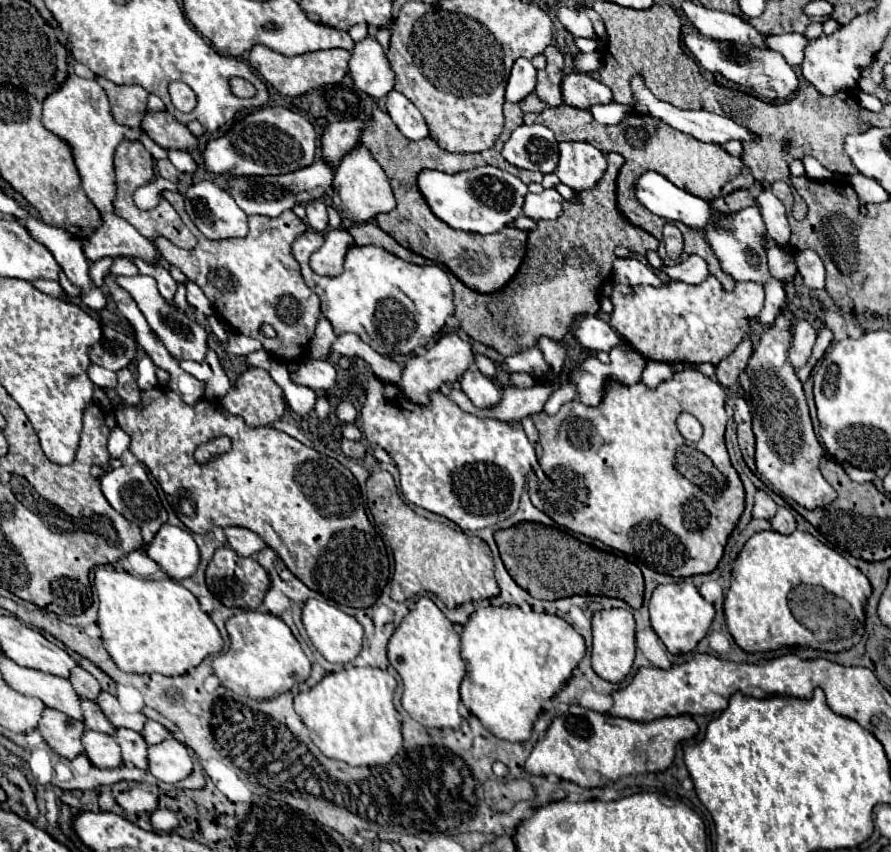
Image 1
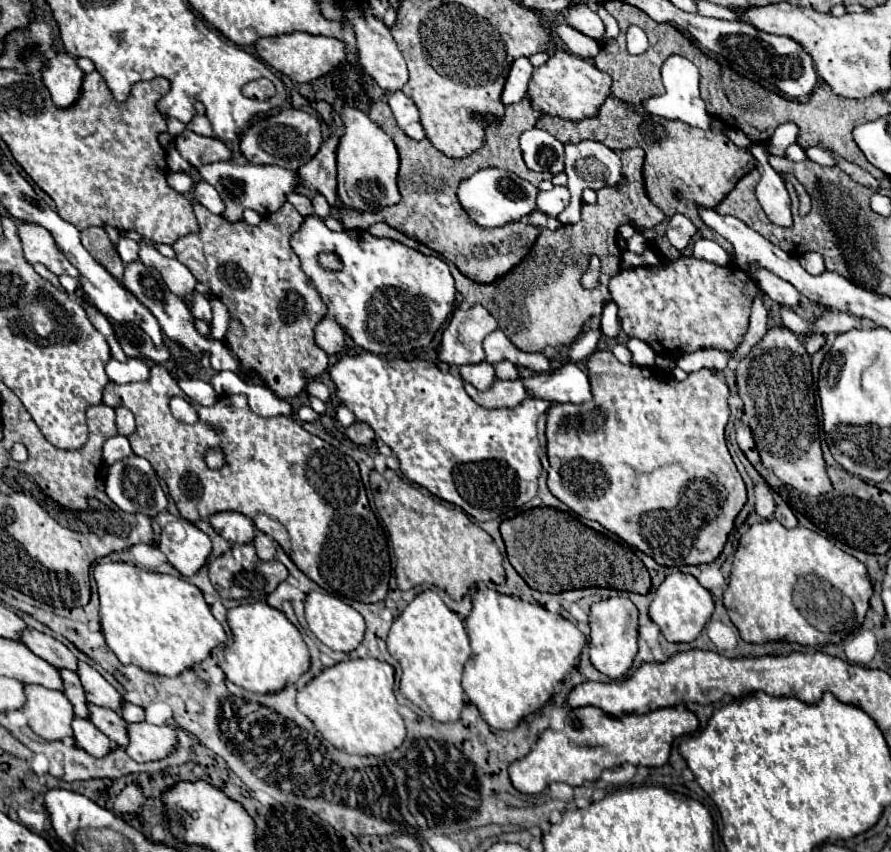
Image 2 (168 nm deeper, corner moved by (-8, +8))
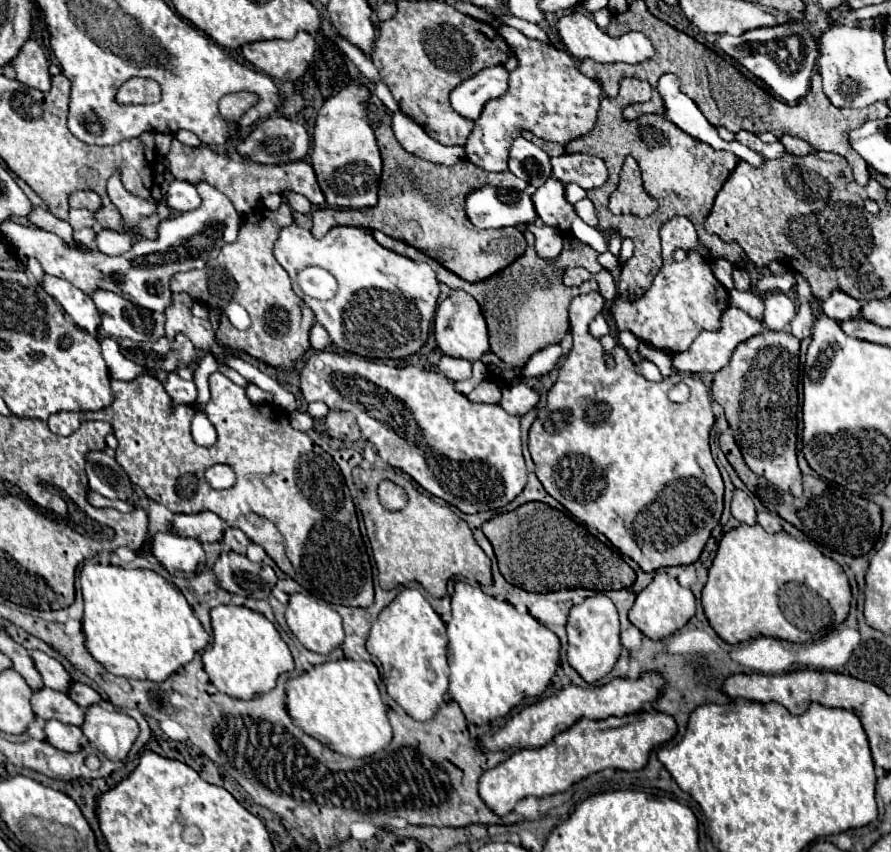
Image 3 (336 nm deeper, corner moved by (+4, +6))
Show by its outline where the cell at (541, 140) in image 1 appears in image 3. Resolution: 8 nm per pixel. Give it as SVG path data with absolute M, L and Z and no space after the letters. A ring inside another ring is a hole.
M518 137L512 143L510 149L510 159L508 159L508 169L524 179L526 183L540 187L546 179L552 177L552 165L550 157L544 149L536 147L534 143L526 141L524 137Z

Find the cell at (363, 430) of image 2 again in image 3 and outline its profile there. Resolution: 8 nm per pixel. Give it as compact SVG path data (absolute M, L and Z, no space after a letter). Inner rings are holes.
M330 411L326 415L326 431L330 437L340 441L358 441L360 439L360 427L356 425L356 417L346 411Z

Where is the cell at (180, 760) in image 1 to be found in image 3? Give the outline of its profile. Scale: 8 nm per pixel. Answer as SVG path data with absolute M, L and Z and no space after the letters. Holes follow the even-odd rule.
M100 705L86 709L82 731L88 741L96 745L110 761L124 761L140 735L140 727L132 717L118 711L108 711Z

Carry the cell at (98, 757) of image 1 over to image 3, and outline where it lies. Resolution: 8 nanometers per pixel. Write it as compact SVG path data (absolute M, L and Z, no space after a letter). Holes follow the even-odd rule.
M50 719L44 727L46 735L48 735L48 743L60 751L66 751L66 753L78 753L82 749L82 739L84 739L84 733L80 727L74 727L74 725L66 725L62 721L56 721L56 719Z

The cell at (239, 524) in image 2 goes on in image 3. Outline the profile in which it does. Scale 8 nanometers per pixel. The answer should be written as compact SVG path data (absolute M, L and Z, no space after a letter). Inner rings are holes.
M210 511L192 513L192 515L176 515L172 521L172 529L176 533L194 537L194 539L206 541L206 543L220 541L224 537L224 527L226 527L226 523Z

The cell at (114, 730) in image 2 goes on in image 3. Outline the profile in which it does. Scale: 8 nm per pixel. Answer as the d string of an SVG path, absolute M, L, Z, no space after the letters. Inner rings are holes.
M44 687L32 697L32 707L38 717L58 719L68 725L84 725L84 709L74 703L66 693L56 693L54 689Z

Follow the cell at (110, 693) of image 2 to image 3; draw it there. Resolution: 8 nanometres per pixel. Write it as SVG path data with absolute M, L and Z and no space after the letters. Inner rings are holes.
M34 651L32 653L36 669L42 673L44 685L62 693L68 693L72 687L72 675L62 667L60 661L56 661L54 657L42 653L42 651Z

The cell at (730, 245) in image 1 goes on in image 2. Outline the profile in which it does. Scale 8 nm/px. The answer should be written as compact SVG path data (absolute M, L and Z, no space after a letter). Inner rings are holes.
M754 267L750 271L750 277L760 285L760 289L772 301L792 307L792 309L800 305L800 293L790 283L784 283L784 279L776 279L776 275L772 275L770 271L760 271L760 267Z

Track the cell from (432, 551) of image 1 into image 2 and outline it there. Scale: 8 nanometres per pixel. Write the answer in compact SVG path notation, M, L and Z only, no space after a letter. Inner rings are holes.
M386 469L382 475L372 471L370 489L378 515L392 541L392 551L396 555L396 583L402 591L432 583L444 589L454 601L460 601L478 581L492 581L496 585L506 581L502 555L496 543L464 511L444 505L432 495L424 495L392 469Z

